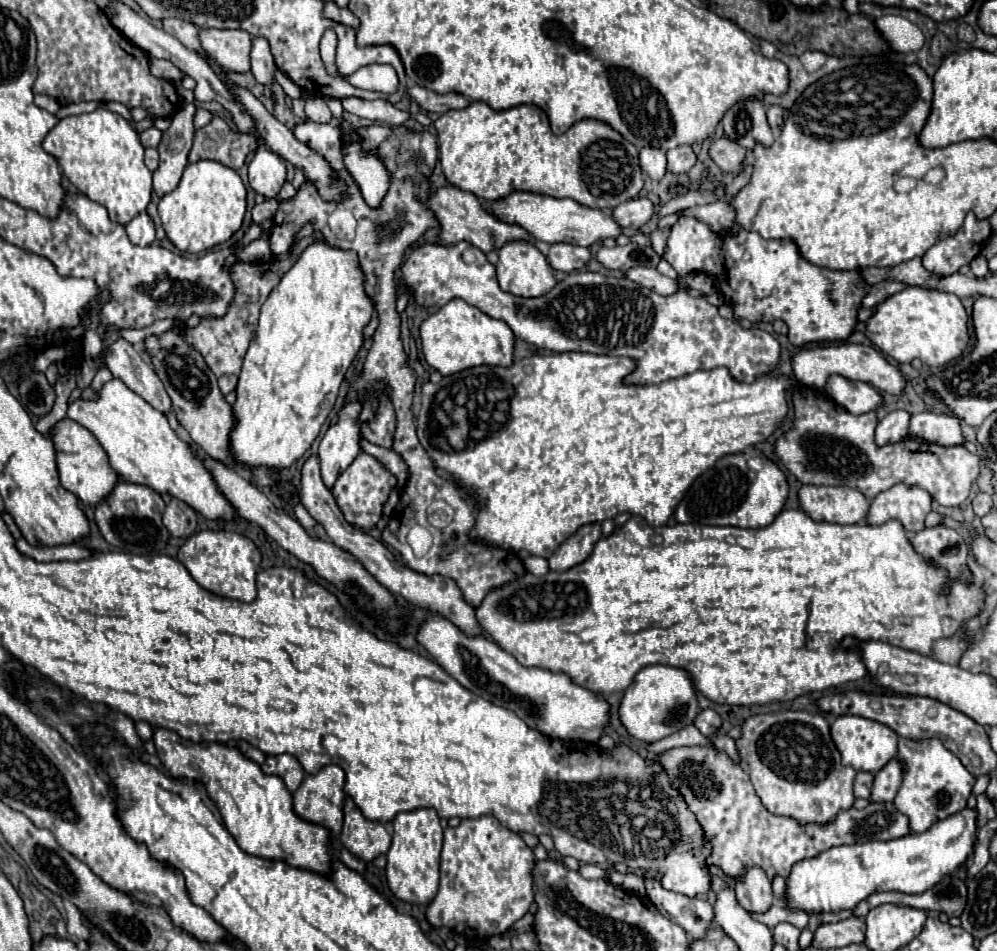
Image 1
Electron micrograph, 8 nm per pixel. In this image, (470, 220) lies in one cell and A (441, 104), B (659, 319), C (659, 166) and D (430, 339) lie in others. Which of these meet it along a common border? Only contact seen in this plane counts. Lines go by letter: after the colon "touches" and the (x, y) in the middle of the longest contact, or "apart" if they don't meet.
A: apart
B: touches (463, 241)
C: apart
D: apart

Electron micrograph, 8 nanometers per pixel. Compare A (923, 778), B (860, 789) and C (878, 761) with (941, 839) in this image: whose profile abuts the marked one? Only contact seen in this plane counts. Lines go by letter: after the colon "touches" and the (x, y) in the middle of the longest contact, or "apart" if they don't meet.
A: touches (939, 819)
B: apart
C: apart

